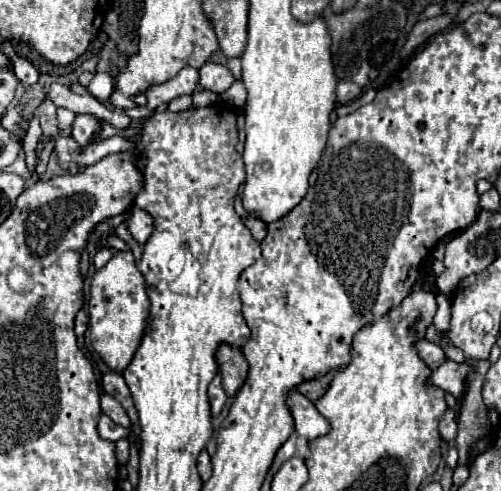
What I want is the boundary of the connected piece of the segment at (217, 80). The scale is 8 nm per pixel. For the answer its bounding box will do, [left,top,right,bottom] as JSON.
[199,62,235,94]

